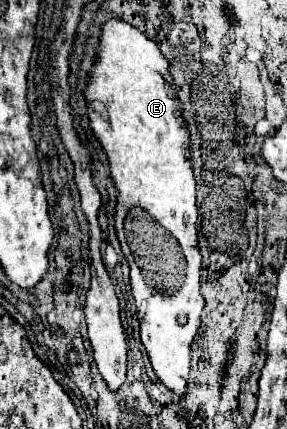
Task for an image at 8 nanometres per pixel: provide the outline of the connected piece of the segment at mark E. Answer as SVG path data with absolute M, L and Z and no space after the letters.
M112 18L102 26L98 60L92 68L84 96L88 104L90 126L110 160L110 172L118 188L114 220L118 240L122 244L122 254L130 264L132 294L136 300L142 344L158 380L178 396L186 396L190 350L200 328L200 314L204 308L204 298L200 294L202 254L198 248L196 180L190 158L190 134L182 118L182 102L176 94L170 64L162 56L156 42L146 38L132 24Z

